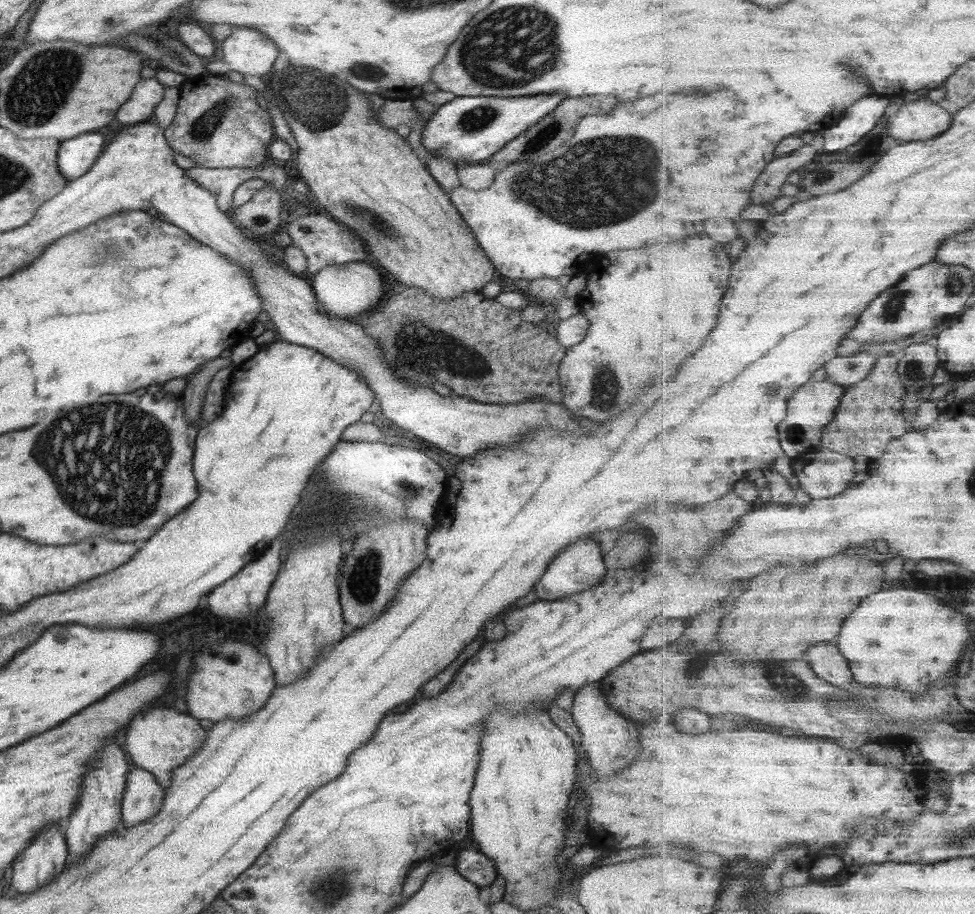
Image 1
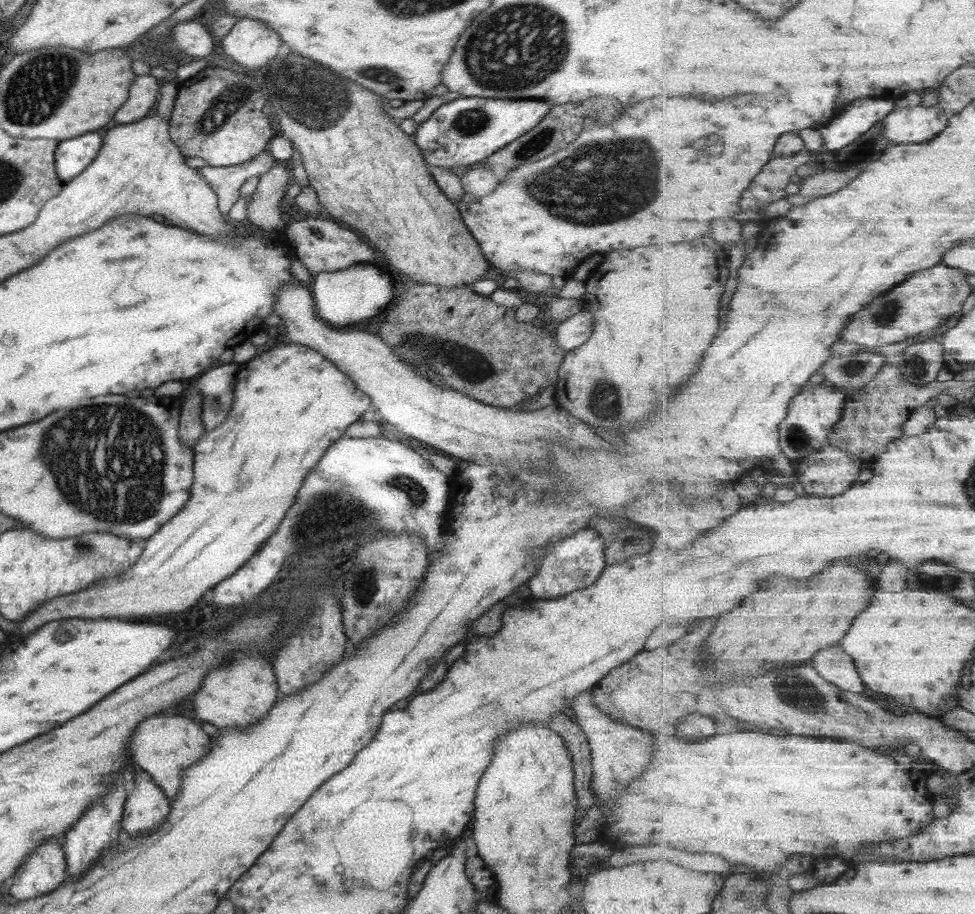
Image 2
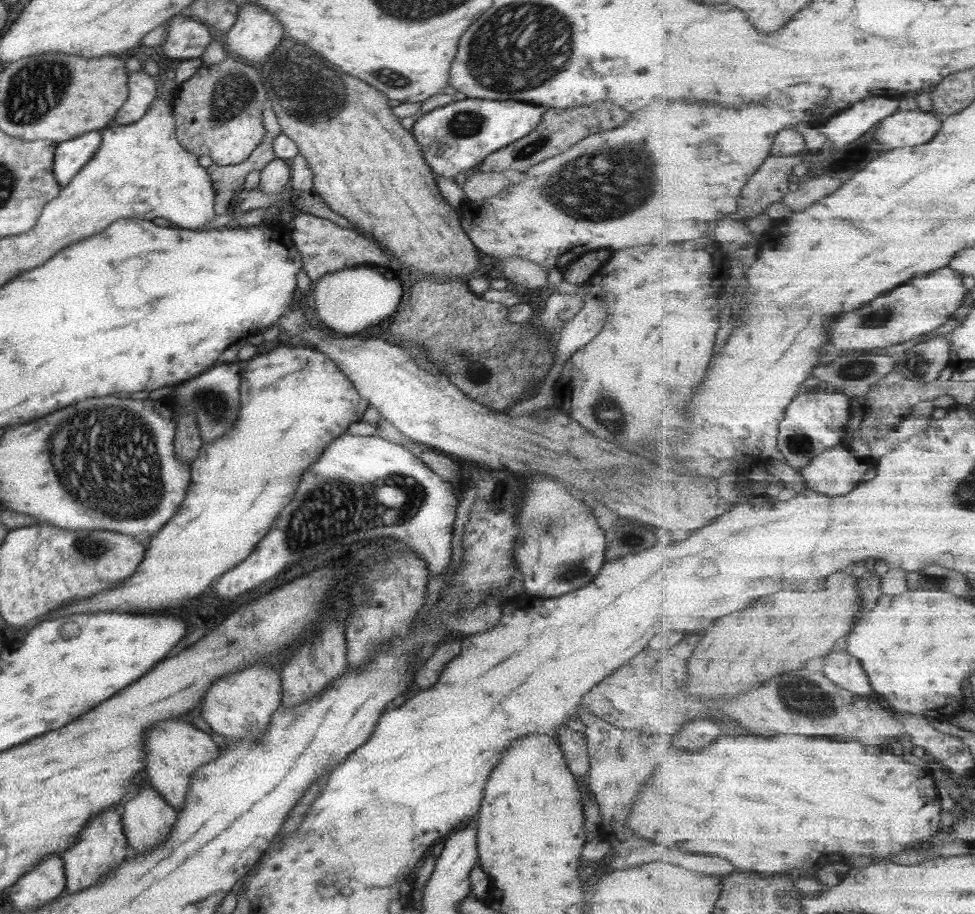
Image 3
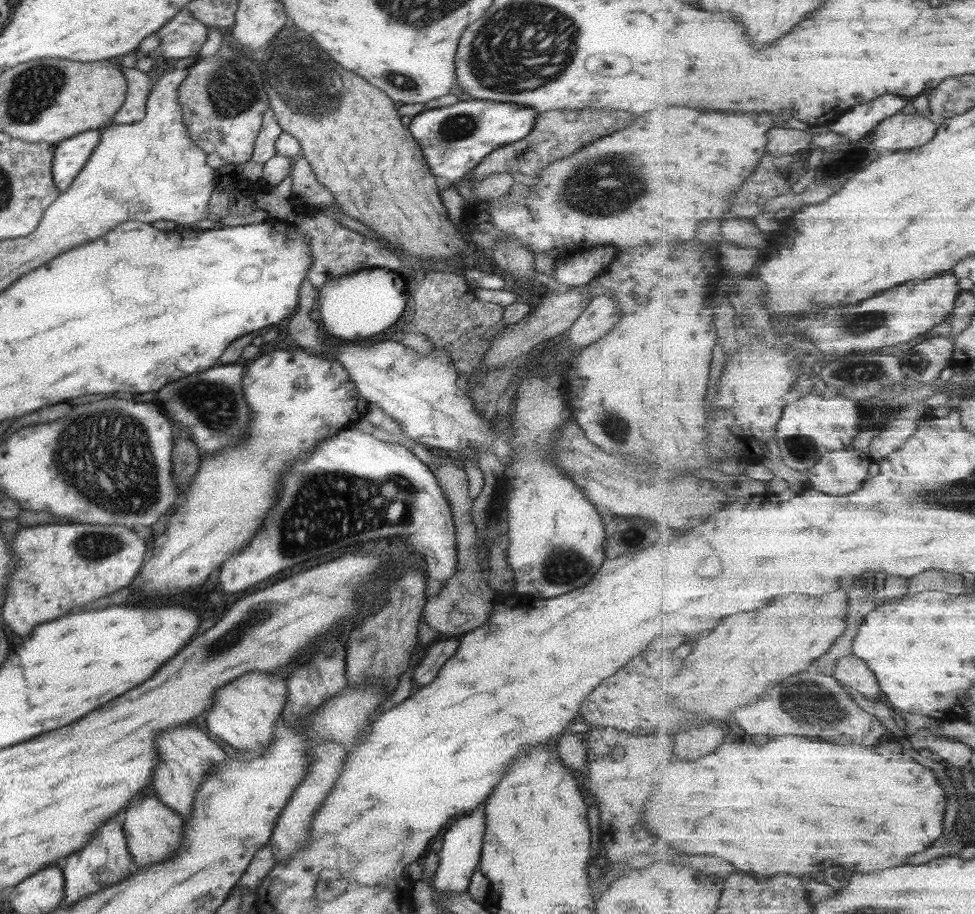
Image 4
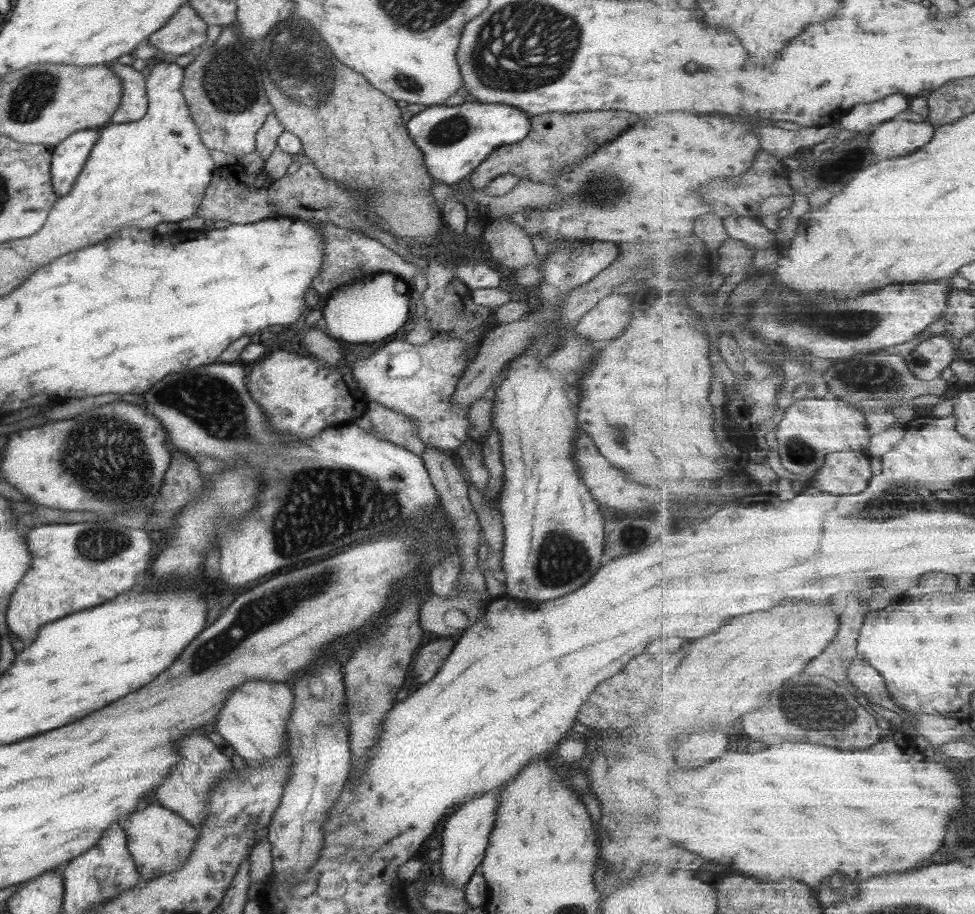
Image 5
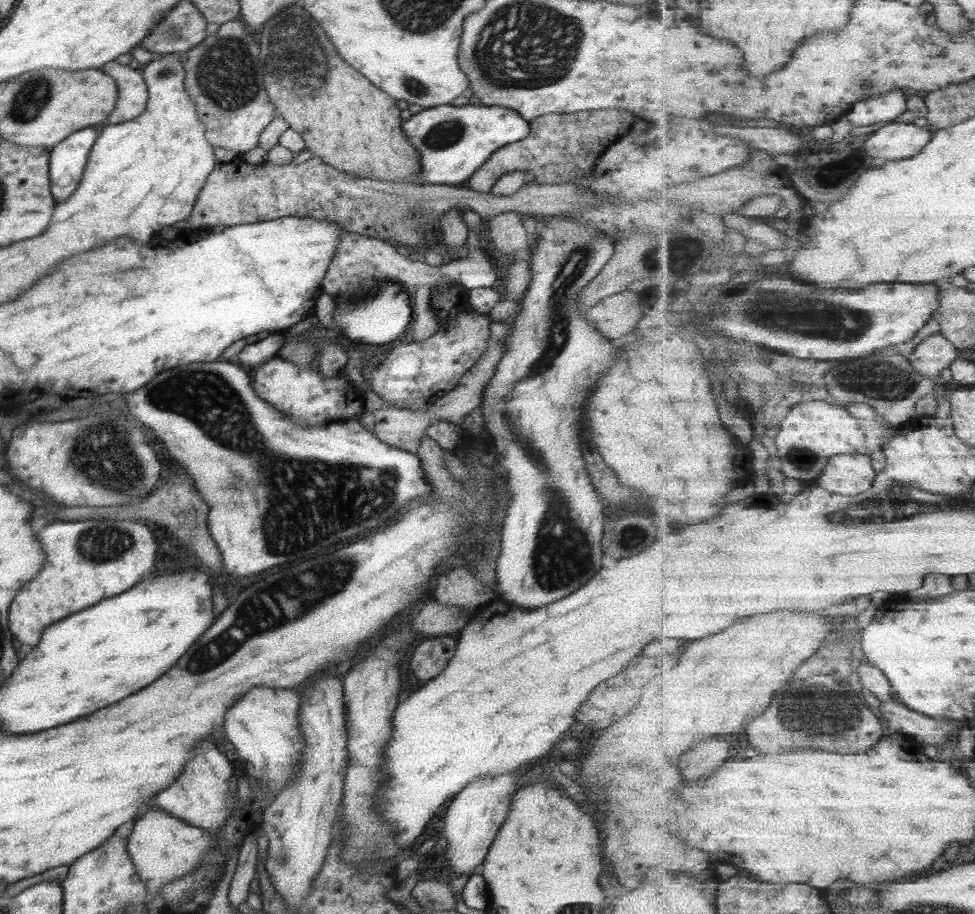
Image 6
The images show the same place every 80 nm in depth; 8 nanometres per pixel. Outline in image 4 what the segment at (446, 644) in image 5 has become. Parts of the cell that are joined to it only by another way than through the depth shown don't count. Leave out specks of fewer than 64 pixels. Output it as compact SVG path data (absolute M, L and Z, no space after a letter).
M438 639L429 644L424 649L425 655L419 659L416 668L413 669L411 678L421 687L429 684L437 676L443 663L454 653L457 645L457 639Z

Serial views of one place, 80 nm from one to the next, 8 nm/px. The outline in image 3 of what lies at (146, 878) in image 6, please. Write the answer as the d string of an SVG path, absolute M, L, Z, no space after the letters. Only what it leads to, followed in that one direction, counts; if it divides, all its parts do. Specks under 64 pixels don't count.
M147 783L141 786L143 788L139 788L138 793L124 804L120 820L123 836L129 848L135 850L135 854L159 846L161 838L169 836L169 830L176 821L177 813L174 807L169 806Z

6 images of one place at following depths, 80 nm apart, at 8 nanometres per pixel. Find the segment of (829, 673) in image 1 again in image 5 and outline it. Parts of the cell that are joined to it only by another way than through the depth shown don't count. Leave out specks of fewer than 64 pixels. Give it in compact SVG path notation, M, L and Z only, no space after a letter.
M855 660L853 666L848 670L849 678L855 682L854 686L861 688L873 702L879 702L881 707L893 710L893 712L906 712L903 707L893 698L887 686L885 686L885 678L873 670L871 664L867 664L865 660Z

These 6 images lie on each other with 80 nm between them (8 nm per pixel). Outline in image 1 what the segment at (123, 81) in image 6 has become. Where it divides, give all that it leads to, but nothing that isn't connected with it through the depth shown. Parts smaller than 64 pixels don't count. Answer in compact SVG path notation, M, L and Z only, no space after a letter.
M154 78L139 79L125 104L117 110L115 120L134 125L152 119L155 105L161 100L164 85Z

